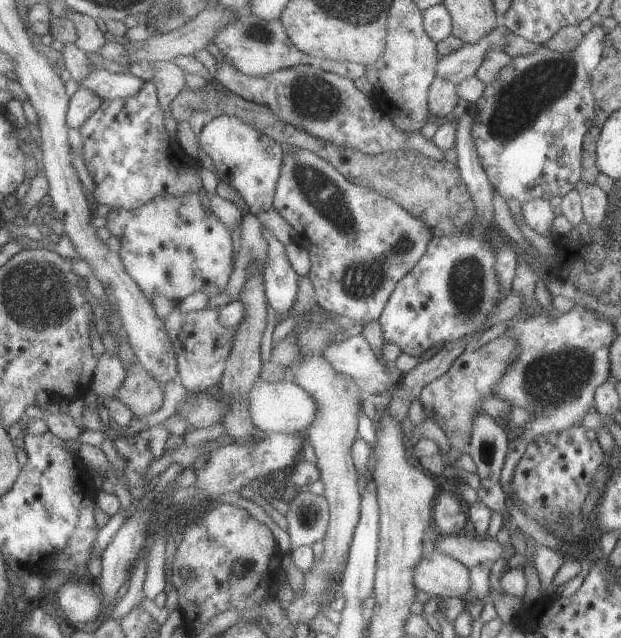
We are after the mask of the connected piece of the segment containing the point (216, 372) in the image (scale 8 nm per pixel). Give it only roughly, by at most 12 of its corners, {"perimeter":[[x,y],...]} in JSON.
{"perimeter":[[205,308],[163,318],[179,383],[219,383],[234,334]]}

